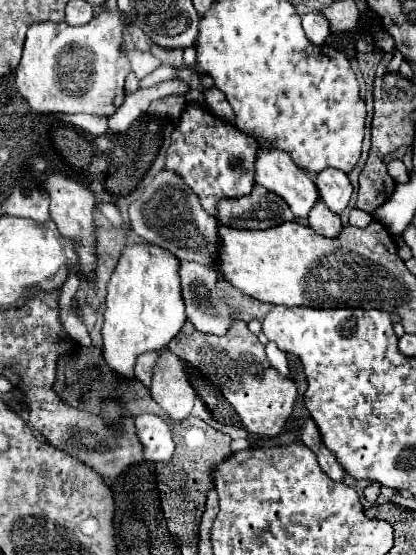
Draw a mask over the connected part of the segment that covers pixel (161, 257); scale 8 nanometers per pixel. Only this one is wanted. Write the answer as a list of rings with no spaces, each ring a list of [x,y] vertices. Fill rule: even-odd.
[[[135,243],[121,251],[119,261],[107,283],[107,301],[105,301],[105,325],[103,325],[103,357],[109,369],[123,377],[133,377],[133,367],[137,355],[145,351],[157,351],[167,347],[167,343],[181,331],[185,323],[185,301],[181,301],[181,279],[177,275],[179,259],[159,245]]]

